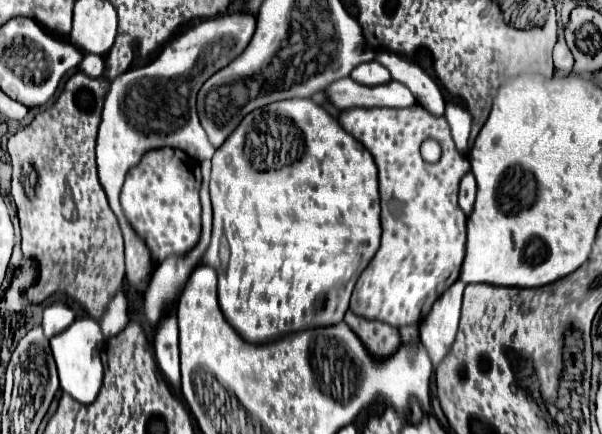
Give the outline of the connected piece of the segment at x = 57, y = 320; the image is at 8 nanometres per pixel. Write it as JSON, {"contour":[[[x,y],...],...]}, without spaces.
{"contour":[[[51,303],[43,311],[43,331],[45,331],[45,337],[51,339],[53,335],[65,331],[73,321],[75,321],[75,313],[67,305]]]}

